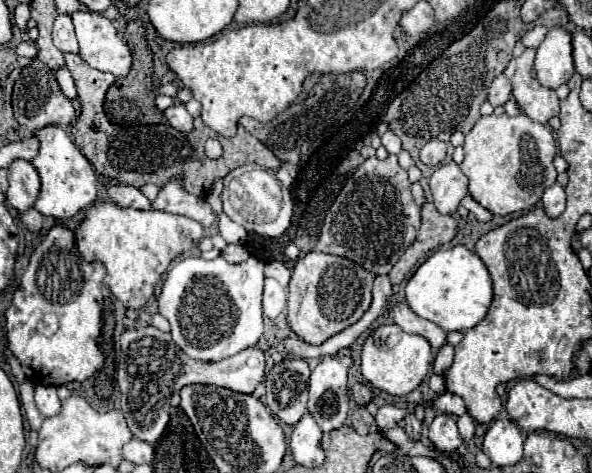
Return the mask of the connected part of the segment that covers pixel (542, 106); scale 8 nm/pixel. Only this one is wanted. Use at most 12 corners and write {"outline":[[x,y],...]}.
{"outline":[[534,50],[512,58],[504,76],[524,114],[546,124],[560,112],[554,90],[532,72]]}

